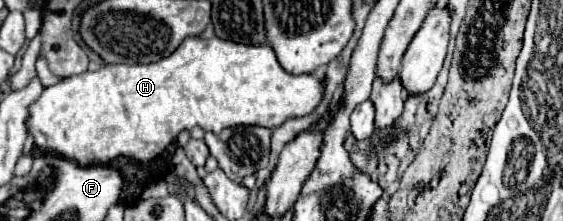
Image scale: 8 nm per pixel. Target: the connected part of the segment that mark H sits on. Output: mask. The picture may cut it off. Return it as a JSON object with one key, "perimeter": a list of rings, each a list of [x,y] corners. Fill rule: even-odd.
{"perimeter":[[[188,37],[166,59],[150,65],[102,65],[98,71],[86,71],[82,75],[66,77],[60,83],[46,87],[38,101],[30,105],[26,119],[28,133],[34,137],[34,145],[50,155],[60,155],[82,167],[106,165],[116,157],[126,157],[134,163],[150,163],[178,133],[192,127],[220,133],[234,125],[260,125],[278,127],[286,119],[308,115],[322,99],[322,79],[316,75],[290,75],[286,73],[270,45],[244,47],[240,43],[228,43],[222,39]]]}

